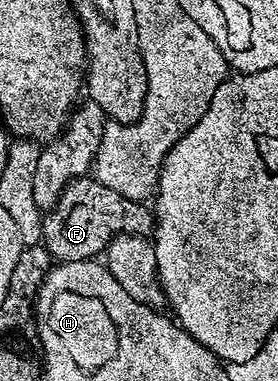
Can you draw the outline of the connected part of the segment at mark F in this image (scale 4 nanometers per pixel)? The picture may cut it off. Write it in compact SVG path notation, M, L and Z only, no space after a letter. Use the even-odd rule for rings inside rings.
M79 177L66 186L55 207L41 220L41 242L58 263L84 262L101 256L118 235L149 236L154 229L154 212L145 202L137 203L100 185L93 177Z

